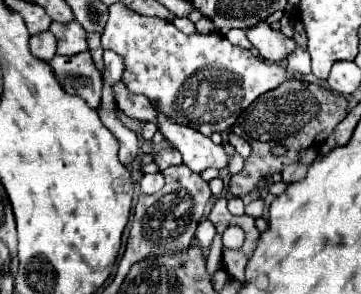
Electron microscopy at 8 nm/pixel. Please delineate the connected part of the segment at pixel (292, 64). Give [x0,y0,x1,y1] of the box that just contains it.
[287,48,311,74]

